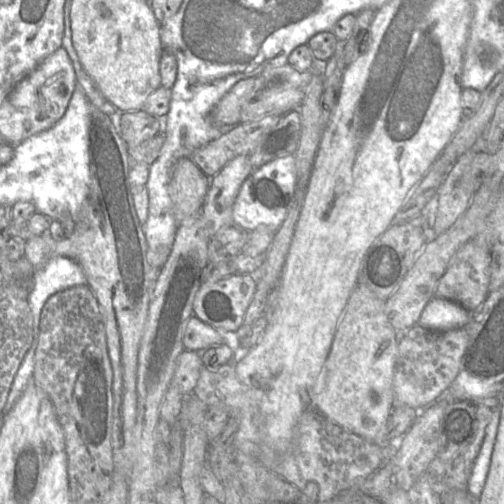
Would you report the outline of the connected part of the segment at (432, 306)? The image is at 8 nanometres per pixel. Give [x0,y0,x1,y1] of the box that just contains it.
[417,296,470,331]

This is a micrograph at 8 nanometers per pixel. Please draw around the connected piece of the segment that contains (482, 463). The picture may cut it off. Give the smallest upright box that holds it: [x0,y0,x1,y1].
[468,407,501,500]

